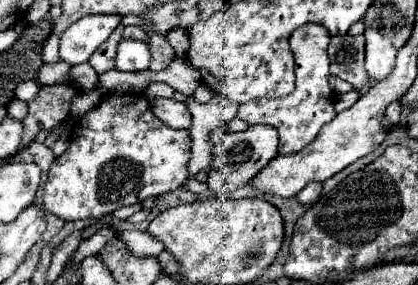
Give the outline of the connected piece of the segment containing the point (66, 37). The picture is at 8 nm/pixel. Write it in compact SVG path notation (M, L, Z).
M85 16L61 34L59 54L69 64L83 64L111 36L121 16Z

